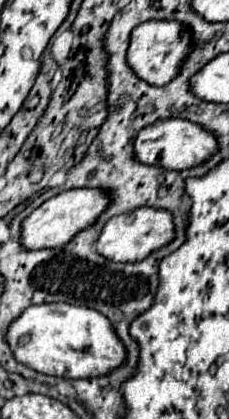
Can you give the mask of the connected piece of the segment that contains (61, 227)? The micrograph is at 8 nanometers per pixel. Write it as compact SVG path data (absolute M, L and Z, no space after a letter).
M84 187L84 189L70 189L64 193L58 193L56 197L44 201L24 223L22 223L22 245L26 249L52 249L52 247L64 247L68 241L72 241L80 231L94 225L96 219L110 207L112 197L106 189L98 187Z

